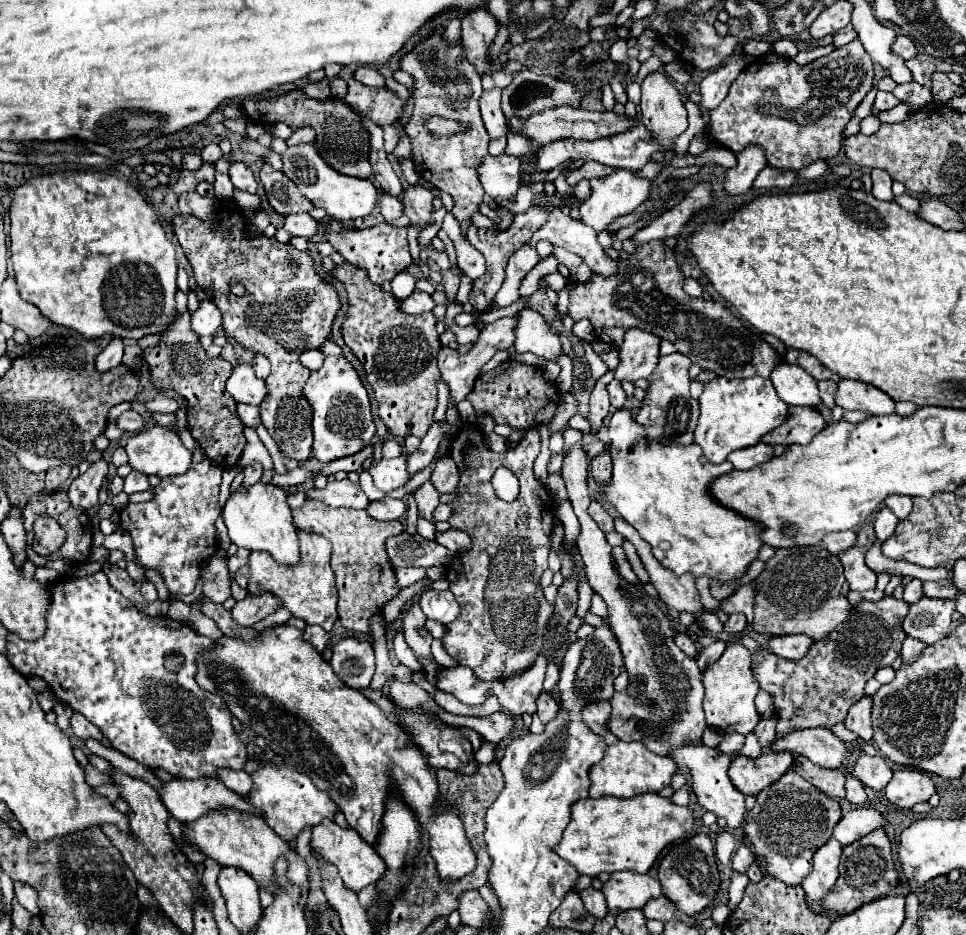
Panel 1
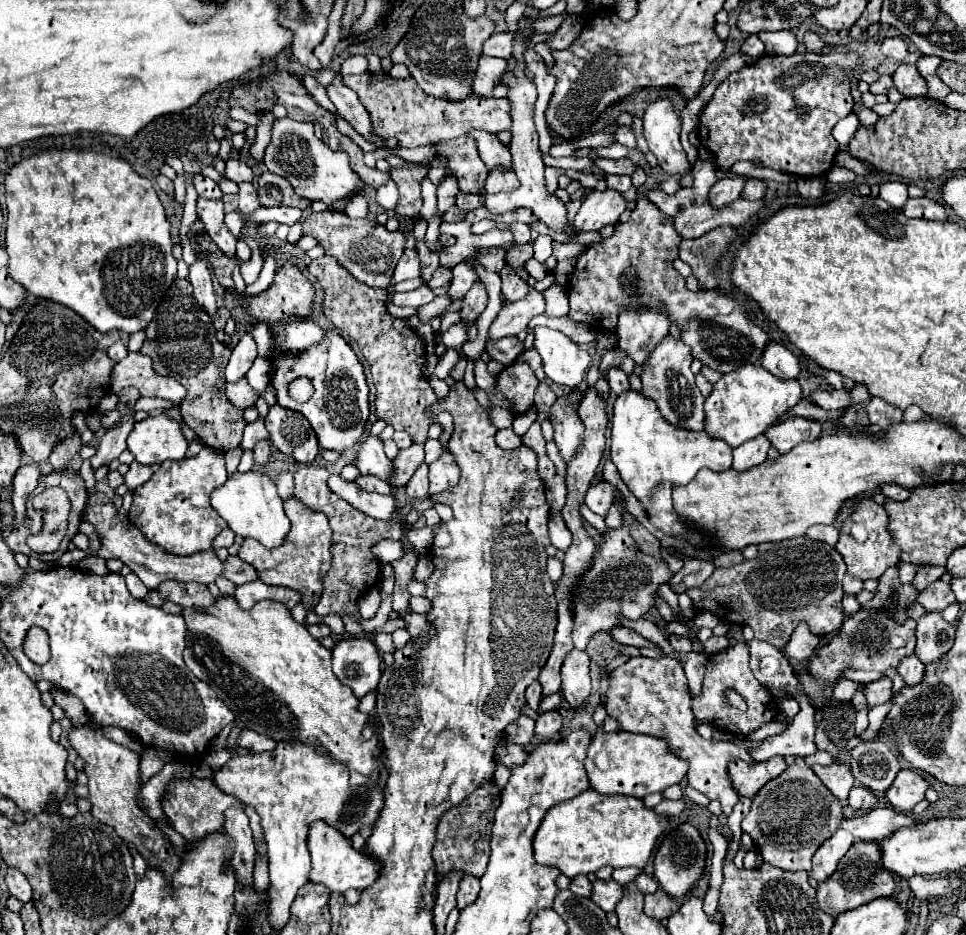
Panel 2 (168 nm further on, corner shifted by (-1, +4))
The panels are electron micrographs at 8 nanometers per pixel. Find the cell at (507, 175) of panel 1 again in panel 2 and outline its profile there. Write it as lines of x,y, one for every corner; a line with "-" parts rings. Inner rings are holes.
474,130
470,134
476,140
480,158
484,160
484,164
488,168
496,168
496,166
510,166
512,164
512,156
510,150
496,138
496,134
484,132
484,130

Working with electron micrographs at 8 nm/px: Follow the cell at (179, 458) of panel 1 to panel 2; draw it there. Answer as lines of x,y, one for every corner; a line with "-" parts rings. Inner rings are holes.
166,414
148,416
134,424
128,436
128,450
140,464
160,464
164,460
182,460
188,448
182,426

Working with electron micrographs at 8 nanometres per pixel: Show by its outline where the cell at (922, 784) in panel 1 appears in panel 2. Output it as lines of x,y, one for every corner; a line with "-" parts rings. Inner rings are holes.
900,770
892,786
886,790
886,800
894,810
910,812
920,800
930,784
916,770

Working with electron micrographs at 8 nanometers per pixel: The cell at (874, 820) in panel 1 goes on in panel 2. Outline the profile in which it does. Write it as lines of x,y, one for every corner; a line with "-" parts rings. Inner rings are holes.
874,808
864,816
842,820
840,828
852,832
854,838
860,842
876,842
890,836
896,828
914,826
914,824
918,824
918,820
914,820
908,814
896,812
892,808

